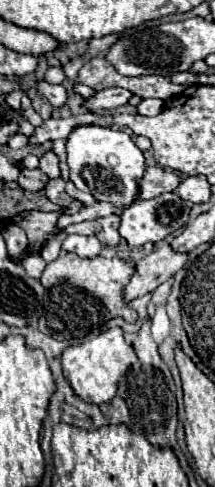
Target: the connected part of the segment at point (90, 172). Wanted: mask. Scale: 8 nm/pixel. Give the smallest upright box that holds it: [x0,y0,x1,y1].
[67,124,145,208]

